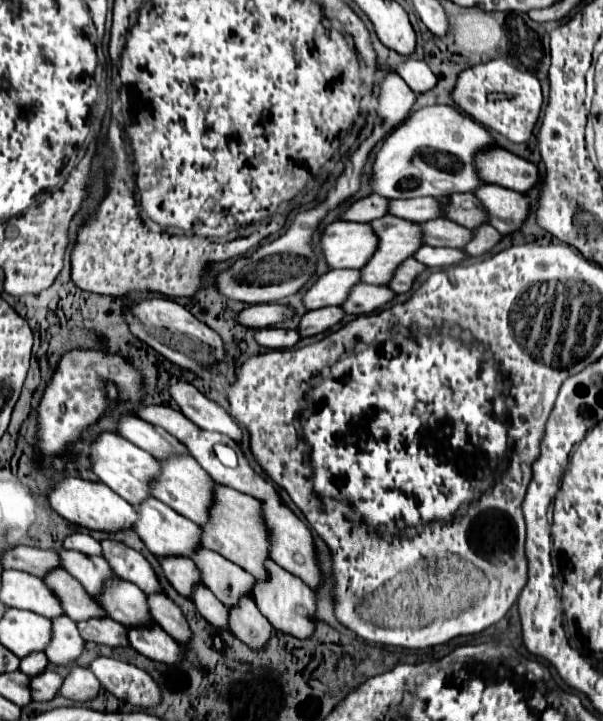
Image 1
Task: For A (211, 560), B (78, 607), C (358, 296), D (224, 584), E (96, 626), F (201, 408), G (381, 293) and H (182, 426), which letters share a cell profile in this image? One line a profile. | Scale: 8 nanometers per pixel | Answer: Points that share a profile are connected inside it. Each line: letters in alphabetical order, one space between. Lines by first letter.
A D
B
C G
E
F
H

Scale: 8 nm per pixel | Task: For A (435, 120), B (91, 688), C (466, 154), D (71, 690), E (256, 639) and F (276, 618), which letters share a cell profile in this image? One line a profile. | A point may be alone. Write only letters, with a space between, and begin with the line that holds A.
A C
B D
E
F

